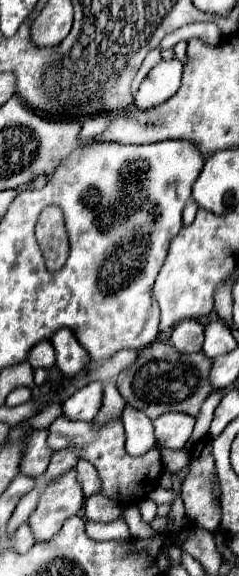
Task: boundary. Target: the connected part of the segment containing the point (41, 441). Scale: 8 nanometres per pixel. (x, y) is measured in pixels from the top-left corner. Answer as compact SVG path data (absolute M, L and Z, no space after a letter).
M33 431L23 445L23 457L19 463L21 475L27 477L41 477L51 461L53 451L47 447L47 431Z

